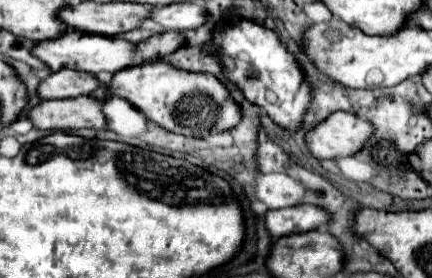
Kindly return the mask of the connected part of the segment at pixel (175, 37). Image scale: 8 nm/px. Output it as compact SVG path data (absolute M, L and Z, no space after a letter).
M67 31L61 37L35 43L31 53L37 59L41 59L43 63L47 63L51 71L69 67L69 69L79 69L79 71L89 71L89 73L101 73L101 71L115 73L119 69L139 65L143 61L157 61L163 55L173 53L181 43L183 43L183 37L181 37L181 33L175 33L175 31L167 31L163 35L151 37L139 45L133 45L133 43L117 39L117 37L101 37L101 35L87 35L87 33L79 33L79 31Z

